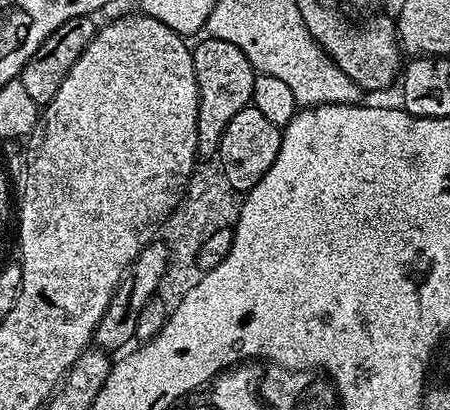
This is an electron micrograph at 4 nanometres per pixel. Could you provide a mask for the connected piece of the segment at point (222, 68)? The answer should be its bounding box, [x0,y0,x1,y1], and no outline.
[191,38,257,158]

